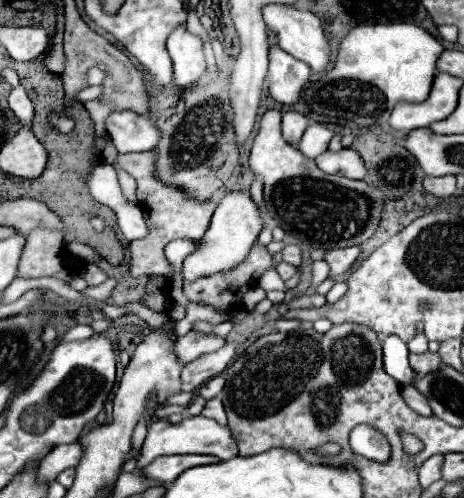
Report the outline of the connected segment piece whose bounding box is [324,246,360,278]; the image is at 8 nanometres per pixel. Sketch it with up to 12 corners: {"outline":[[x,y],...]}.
{"outline":[[360,246],[330,250],[330,278],[346,272]]}

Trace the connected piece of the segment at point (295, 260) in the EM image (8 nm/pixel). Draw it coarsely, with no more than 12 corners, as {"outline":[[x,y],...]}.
{"outline":[[288,244],[282,250],[286,264],[302,262],[302,248]]}

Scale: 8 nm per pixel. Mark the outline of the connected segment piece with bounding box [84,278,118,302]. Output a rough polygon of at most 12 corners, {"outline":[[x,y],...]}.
{"outline":[[114,278],[104,284],[88,288],[84,296],[90,296],[98,302],[106,302],[114,290]]}

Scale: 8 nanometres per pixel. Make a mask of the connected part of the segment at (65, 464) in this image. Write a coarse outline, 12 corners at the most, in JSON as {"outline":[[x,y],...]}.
{"outline":[[60,444],[46,454],[38,480],[54,482],[82,458],[82,444]]}

